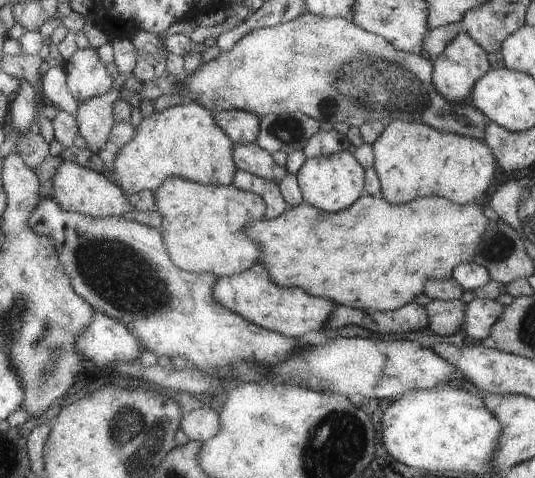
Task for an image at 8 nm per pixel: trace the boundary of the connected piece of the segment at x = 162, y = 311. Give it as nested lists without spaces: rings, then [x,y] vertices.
[[[44,198],[30,215],[29,223],[37,233],[57,242],[59,257],[71,276],[76,292],[96,311],[124,321],[141,341],[145,350],[157,356],[184,356],[190,365],[200,370],[219,369],[224,373],[229,365],[239,361],[255,361],[260,365],[279,365],[303,346],[298,340],[279,332],[259,327],[241,314],[215,299],[214,287],[220,276],[197,273],[177,267],[167,249],[163,233],[144,223],[129,221],[123,216],[93,217],[81,212],[64,210],[54,198]]]

